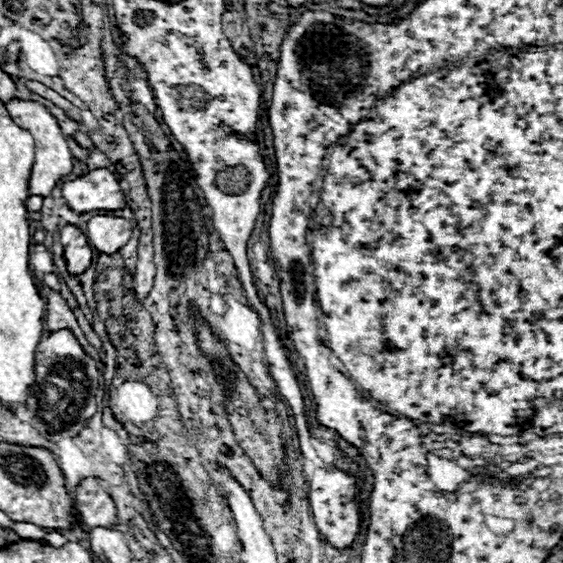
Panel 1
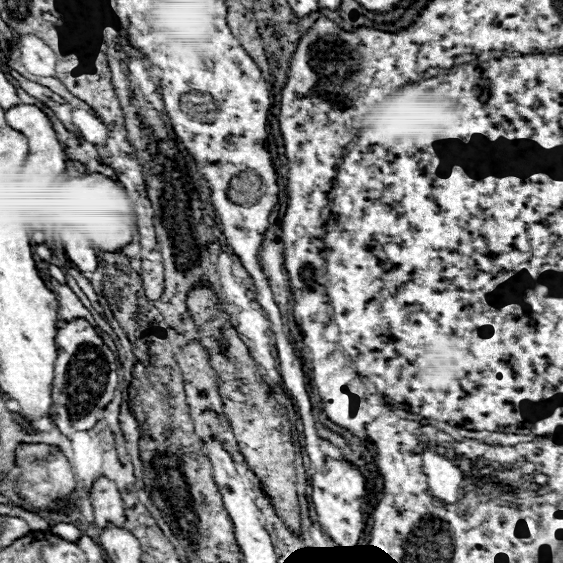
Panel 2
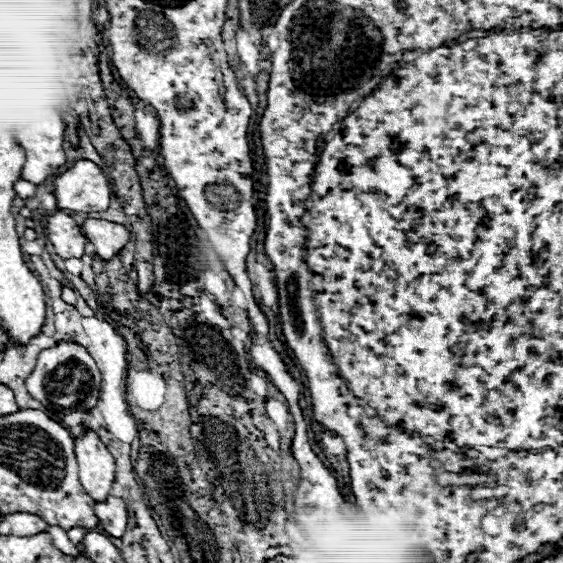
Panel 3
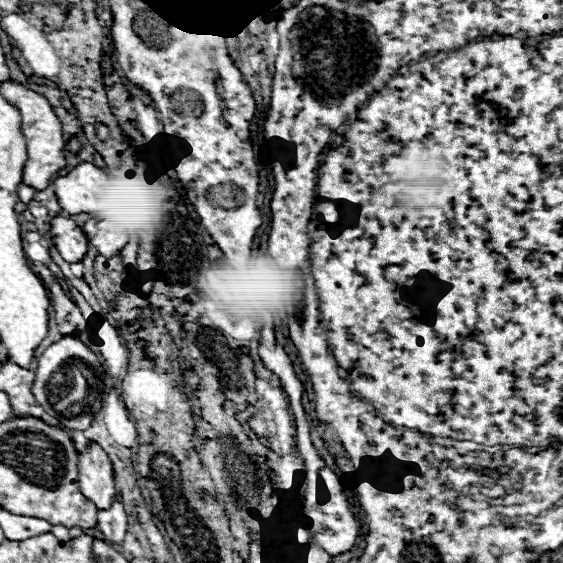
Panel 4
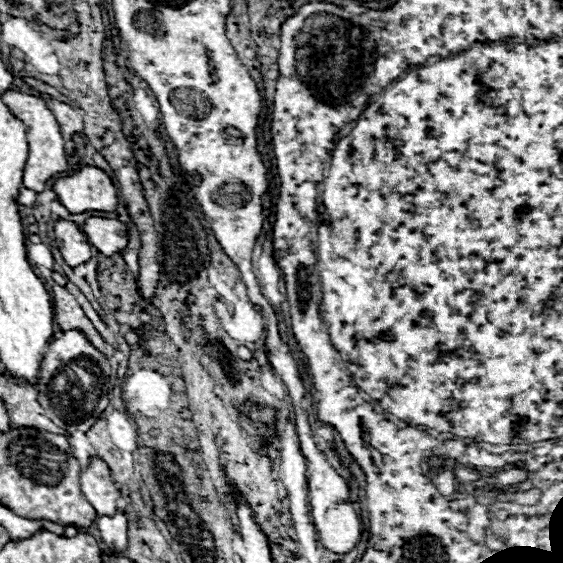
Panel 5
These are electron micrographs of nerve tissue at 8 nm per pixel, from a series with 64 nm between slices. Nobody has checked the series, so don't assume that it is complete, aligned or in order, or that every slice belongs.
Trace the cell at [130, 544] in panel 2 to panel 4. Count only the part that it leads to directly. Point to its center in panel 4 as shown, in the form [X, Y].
[113, 523]

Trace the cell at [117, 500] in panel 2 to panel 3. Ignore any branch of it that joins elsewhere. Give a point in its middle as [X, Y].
[96, 467]

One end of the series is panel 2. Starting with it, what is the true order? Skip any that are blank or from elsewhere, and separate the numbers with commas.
2, 1, 5, 4, 3

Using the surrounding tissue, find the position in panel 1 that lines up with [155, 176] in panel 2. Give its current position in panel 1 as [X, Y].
[155, 169]

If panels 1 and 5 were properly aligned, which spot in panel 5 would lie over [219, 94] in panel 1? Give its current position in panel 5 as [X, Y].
[225, 99]

